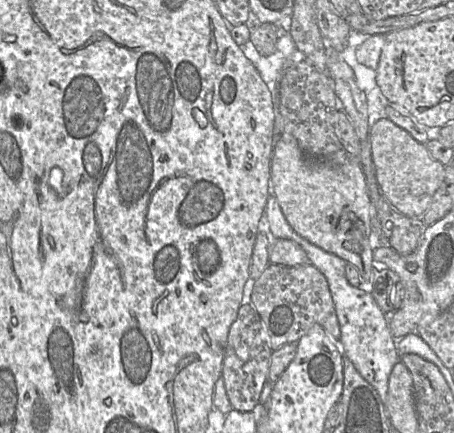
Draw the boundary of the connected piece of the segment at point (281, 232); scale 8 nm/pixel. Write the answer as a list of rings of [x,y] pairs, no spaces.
[[[270,195],[267,199],[265,214],[270,232],[276,239],[293,240],[305,251],[309,264],[317,268],[326,278],[340,326],[340,340],[349,360],[359,374],[378,392],[386,409],[388,380],[394,365],[399,362],[396,339],[371,293],[351,286],[345,276],[346,261],[313,245],[297,234],[287,221],[277,198]]]

